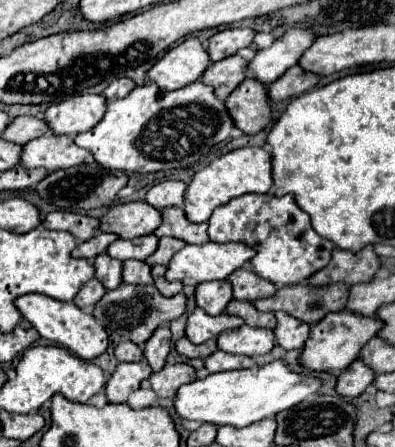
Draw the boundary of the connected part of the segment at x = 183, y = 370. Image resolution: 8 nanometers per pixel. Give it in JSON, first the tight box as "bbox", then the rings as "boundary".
{"bbox":[140,364,196,398],"boundary":[[[166,364],[160,372],[154,372],[140,384],[140,388],[154,390],[160,398],[174,398],[176,390],[182,384],[190,384],[196,380],[196,372],[188,364]]]}

